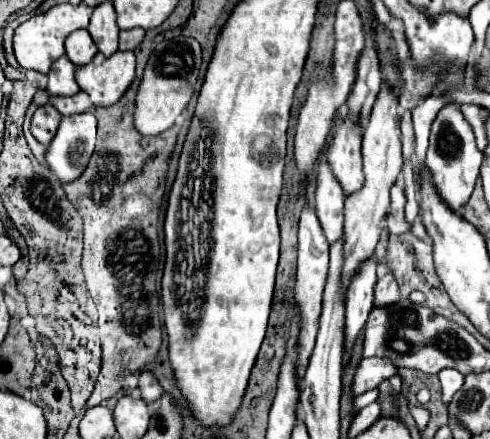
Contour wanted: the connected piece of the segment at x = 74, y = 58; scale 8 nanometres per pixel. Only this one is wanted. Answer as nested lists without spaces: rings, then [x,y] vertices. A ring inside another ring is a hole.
[[[79,29],[75,33],[71,33],[65,41],[65,51],[67,51],[67,57],[73,65],[83,65],[83,63],[89,63],[95,53],[97,53],[97,47],[93,43],[93,39],[89,37],[89,31],[87,29]]]

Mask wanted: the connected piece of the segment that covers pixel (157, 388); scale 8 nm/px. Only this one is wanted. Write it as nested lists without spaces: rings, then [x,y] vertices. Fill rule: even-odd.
[[[141,373],[139,375],[139,391],[141,391],[141,399],[145,403],[153,403],[155,399],[161,397],[163,387],[159,385],[159,381],[151,373]]]

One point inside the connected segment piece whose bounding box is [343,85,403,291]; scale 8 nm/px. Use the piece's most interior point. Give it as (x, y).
(364, 212)

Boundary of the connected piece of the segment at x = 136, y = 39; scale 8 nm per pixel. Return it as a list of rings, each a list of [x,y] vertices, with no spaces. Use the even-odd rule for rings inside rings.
[[[135,27],[135,29],[129,29],[129,31],[121,31],[119,35],[119,49],[121,51],[127,51],[127,49],[135,49],[145,37],[145,31]]]

